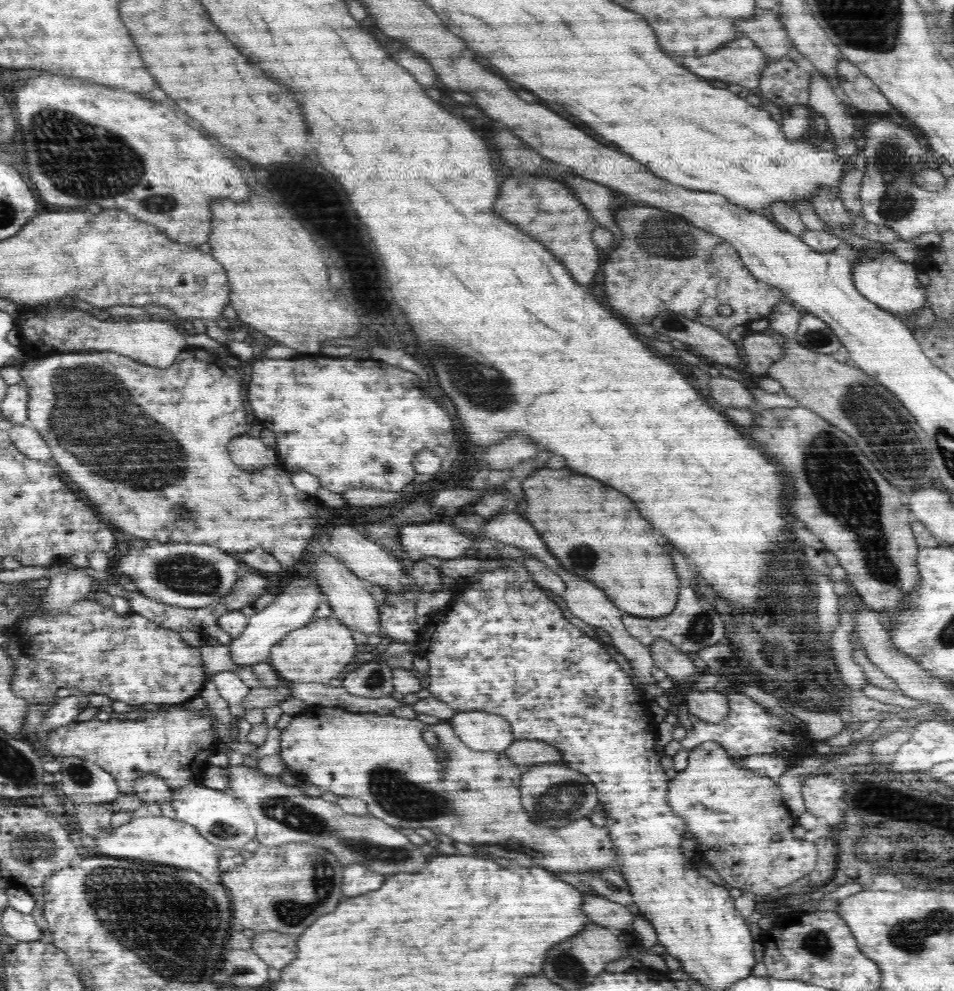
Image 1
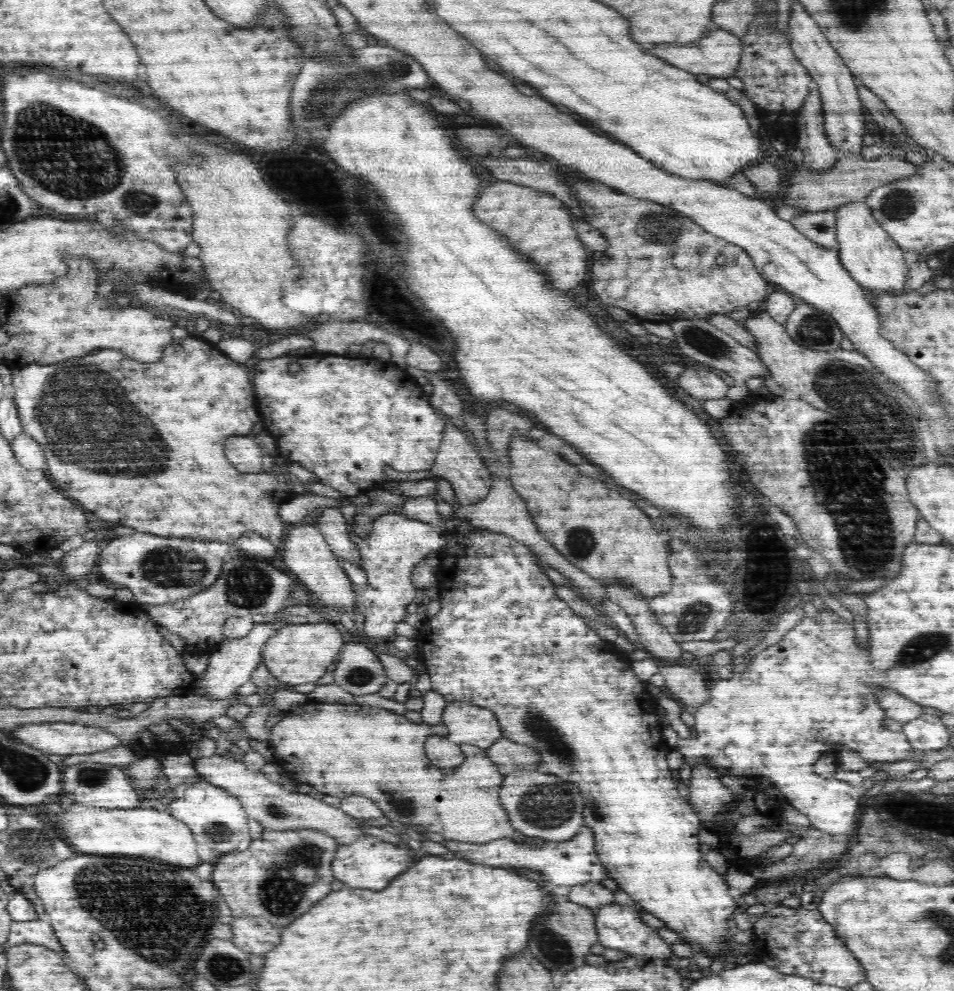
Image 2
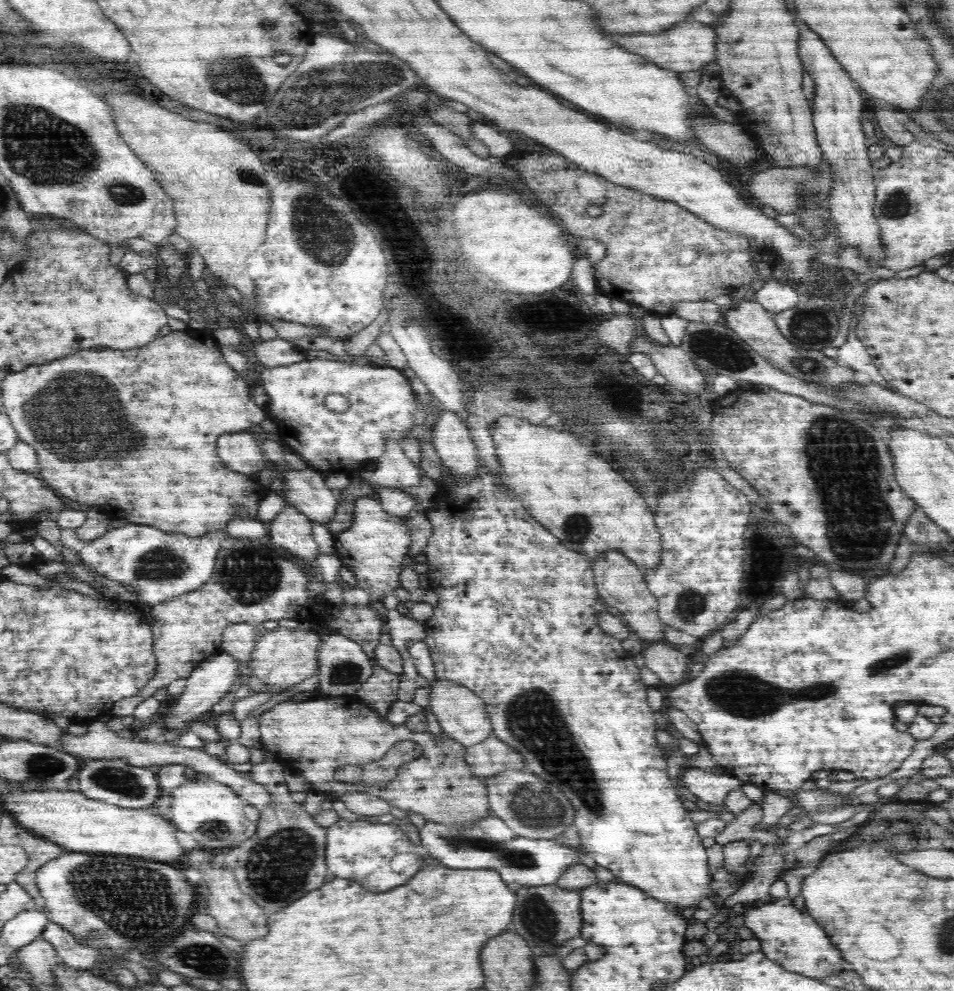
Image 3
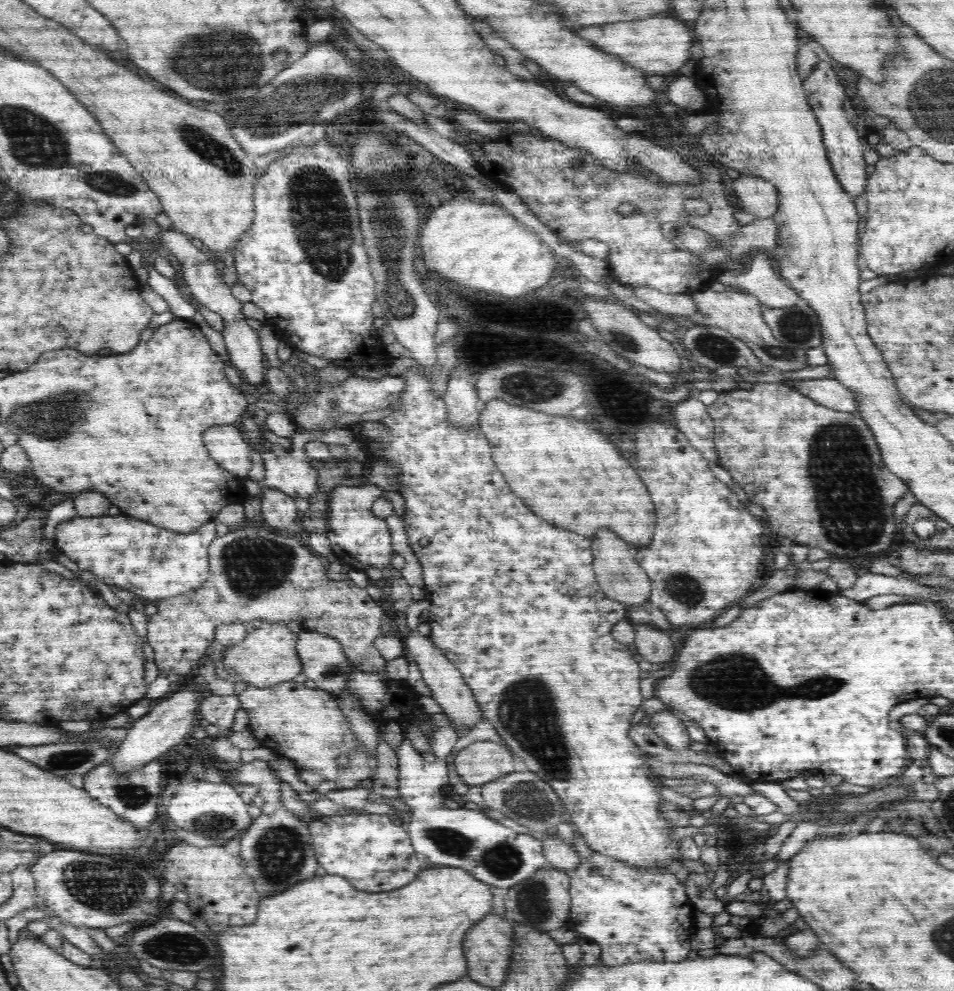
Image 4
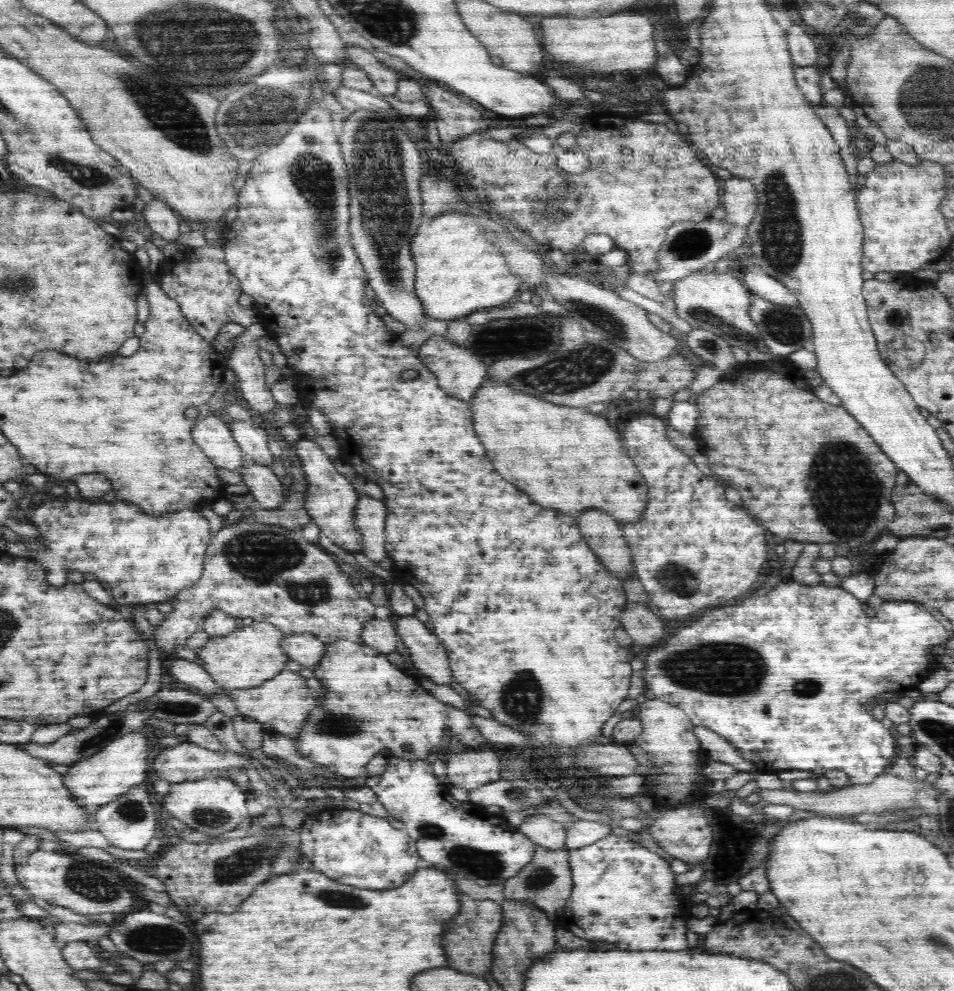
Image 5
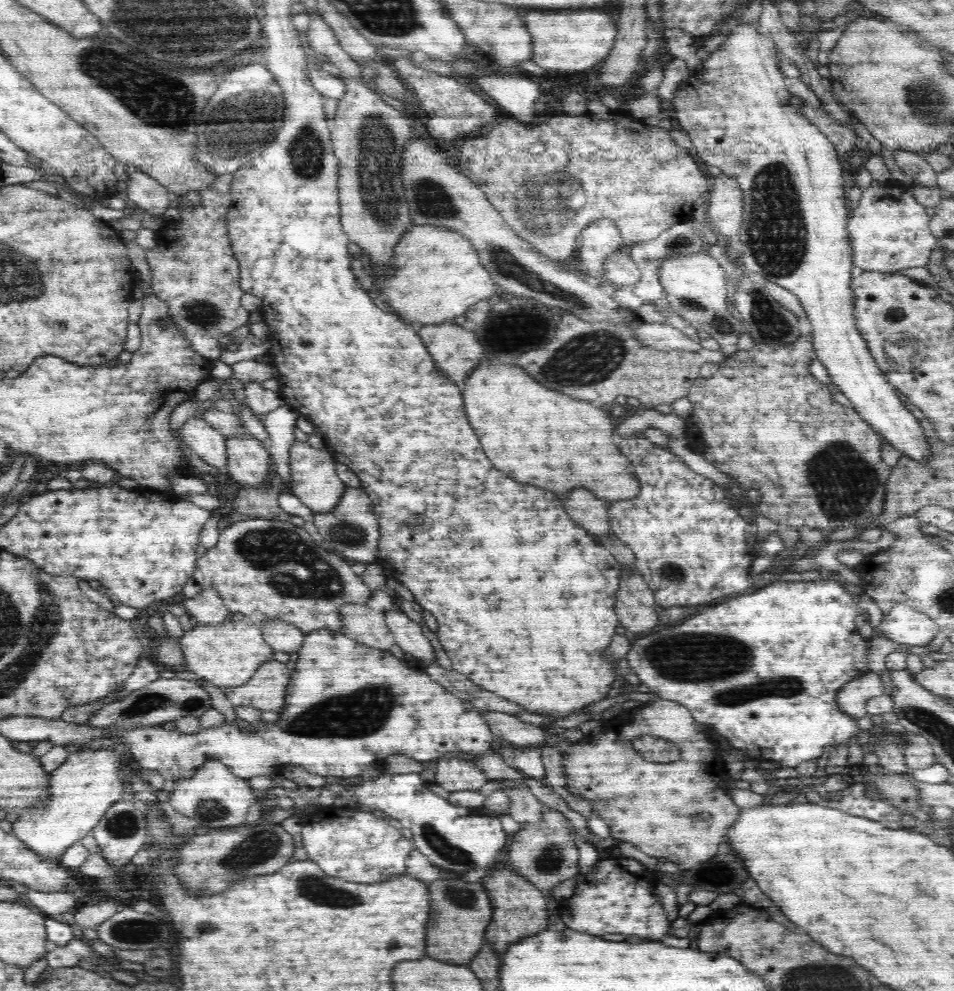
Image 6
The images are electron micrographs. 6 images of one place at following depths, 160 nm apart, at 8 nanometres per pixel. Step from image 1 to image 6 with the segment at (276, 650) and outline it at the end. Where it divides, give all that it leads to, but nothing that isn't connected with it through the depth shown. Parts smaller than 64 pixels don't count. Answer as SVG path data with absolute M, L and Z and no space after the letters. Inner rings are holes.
M229 619L218 626L198 625L198 628L194 628L192 632L184 632L184 636L181 637L180 648L184 650L183 660L186 661L186 669L220 688L242 686L242 683L248 682L254 676L262 662L274 658L274 650L262 637L259 624L249 620L237 623Z

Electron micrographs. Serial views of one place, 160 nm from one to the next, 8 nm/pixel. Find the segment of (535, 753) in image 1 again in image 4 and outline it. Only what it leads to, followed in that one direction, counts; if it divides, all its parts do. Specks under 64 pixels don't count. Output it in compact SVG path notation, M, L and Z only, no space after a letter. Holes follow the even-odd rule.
M474 742L454 757L456 772L469 786L481 787L505 774L514 772L514 755L500 743Z

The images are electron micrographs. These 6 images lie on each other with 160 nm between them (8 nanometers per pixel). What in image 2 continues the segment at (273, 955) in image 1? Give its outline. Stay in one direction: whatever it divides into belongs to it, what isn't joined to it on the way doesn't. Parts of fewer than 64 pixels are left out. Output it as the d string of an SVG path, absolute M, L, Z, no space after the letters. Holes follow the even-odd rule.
M250 916L250 918L240 918L232 924L232 933L234 940L232 942L241 948L245 953L262 956L268 950L274 950L280 938L280 930L274 928L271 922L268 922L261 916Z

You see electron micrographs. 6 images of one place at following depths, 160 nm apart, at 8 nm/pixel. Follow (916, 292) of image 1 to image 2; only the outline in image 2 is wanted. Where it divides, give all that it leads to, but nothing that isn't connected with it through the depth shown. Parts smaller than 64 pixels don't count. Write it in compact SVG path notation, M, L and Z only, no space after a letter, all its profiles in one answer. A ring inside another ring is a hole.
M864 199L843 203L835 208L839 258L844 269L867 292L870 290L904 290L909 274L904 252L873 217Z

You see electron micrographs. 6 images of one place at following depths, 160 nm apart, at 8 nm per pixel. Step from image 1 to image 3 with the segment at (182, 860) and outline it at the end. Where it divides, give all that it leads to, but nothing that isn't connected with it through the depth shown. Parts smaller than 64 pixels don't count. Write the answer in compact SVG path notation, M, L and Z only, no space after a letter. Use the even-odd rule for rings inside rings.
M12 790L2 794L4 808L26 828L72 852L112 852L142 856L161 863L175 864L186 854L176 839L176 826L166 816L148 814L152 810L125 809L92 800L84 793L70 790Z

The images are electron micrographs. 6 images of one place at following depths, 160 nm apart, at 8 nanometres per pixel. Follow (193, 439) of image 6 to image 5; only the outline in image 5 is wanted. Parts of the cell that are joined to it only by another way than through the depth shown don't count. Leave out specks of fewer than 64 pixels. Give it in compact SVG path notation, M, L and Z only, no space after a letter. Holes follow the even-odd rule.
M212 414L197 422L190 432L202 452L217 468L238 471L243 466L244 455L232 436L227 419L222 414Z

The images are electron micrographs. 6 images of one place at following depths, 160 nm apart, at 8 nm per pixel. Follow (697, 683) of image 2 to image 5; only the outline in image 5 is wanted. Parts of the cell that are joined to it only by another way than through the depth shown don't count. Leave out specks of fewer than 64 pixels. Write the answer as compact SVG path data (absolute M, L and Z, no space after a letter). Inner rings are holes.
M627 602L620 616L620 624L633 638L635 644L643 648L656 646L665 637L662 617L650 609L648 604L630 604Z

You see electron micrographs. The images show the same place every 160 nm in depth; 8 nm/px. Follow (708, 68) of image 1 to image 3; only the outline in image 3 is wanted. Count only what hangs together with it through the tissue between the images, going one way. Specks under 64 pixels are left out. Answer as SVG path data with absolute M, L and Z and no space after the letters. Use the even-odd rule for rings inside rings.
M682 22L676 28L664 34L638 34L638 36L622 36L616 40L622 48L632 54L644 56L648 62L658 64L666 70L688 72L702 70L706 64L714 62L714 30L700 22Z

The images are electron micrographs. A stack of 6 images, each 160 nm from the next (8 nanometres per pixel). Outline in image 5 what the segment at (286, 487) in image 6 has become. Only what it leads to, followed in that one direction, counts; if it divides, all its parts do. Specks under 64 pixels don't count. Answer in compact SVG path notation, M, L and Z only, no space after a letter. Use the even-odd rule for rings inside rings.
M305 437L299 444L296 454L300 456L302 471L308 481L308 490L304 494L304 508L311 520L326 538L341 546L347 552L363 552L360 529L356 527L354 514L358 504L359 493L352 483L338 473L332 465L334 459L324 453L322 446L310 437Z

